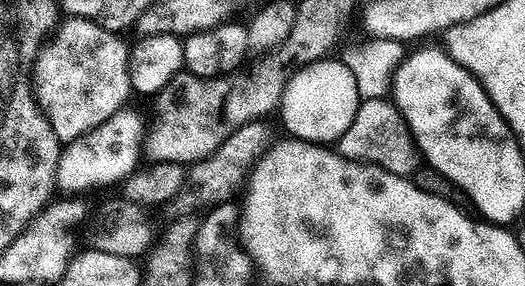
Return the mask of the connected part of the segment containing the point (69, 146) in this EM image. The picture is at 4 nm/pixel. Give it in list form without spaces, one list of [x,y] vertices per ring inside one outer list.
[[[132,106],[121,108],[117,113],[107,118],[102,125],[66,143],[61,150],[61,157],[57,163],[56,187],[61,188],[65,194],[83,194],[87,188],[93,188],[96,184],[115,184],[124,176],[129,176],[137,168],[137,163],[143,160],[143,145],[147,137],[147,123]]]

